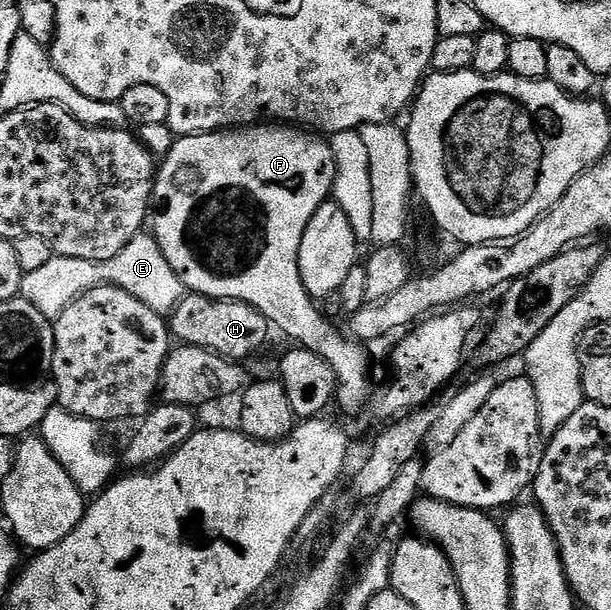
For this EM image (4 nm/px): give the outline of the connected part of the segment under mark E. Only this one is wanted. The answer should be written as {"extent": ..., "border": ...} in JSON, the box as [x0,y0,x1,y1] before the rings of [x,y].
{"extent":[20,230,186,318],"border":[[[141,230],[131,242],[122,246],[122,250],[118,250],[118,254],[114,254],[114,258],[106,258],[106,262],[53,255],[46,266],[24,273],[20,296],[34,305],[43,316],[55,318],[66,310],[66,306],[70,306],[70,302],[102,284],[126,290],[126,294],[138,298],[138,302],[146,302],[150,310],[161,314],[172,313],[186,294],[184,283],[178,274],[174,274],[174,266],[166,262],[166,254],[162,254],[162,246],[158,246],[155,236],[151,231]]]}

